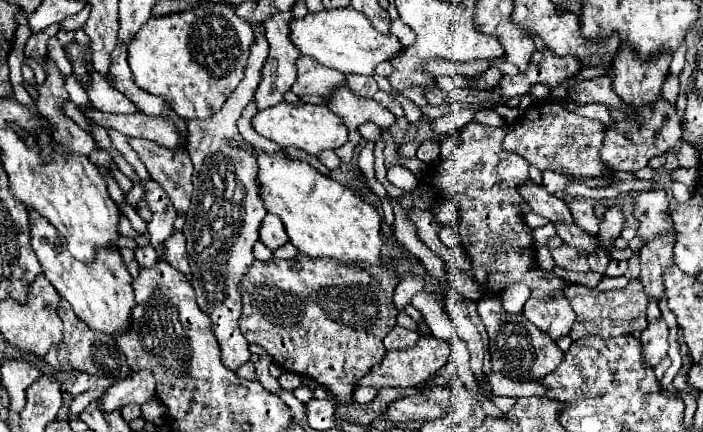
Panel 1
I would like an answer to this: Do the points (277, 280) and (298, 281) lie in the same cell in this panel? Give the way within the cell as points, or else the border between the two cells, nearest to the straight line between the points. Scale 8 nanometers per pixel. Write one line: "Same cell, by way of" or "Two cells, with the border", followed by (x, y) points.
Same cell, by way of (277, 277)

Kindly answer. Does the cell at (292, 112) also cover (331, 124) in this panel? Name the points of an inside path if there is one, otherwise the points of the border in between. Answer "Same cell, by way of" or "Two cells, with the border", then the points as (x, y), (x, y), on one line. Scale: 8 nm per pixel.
Same cell, by way of (307, 127)

